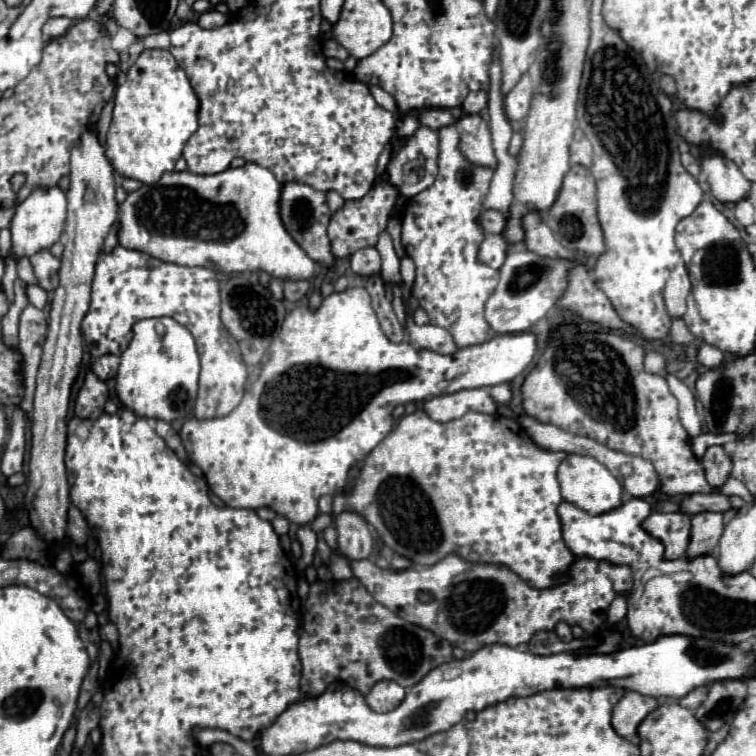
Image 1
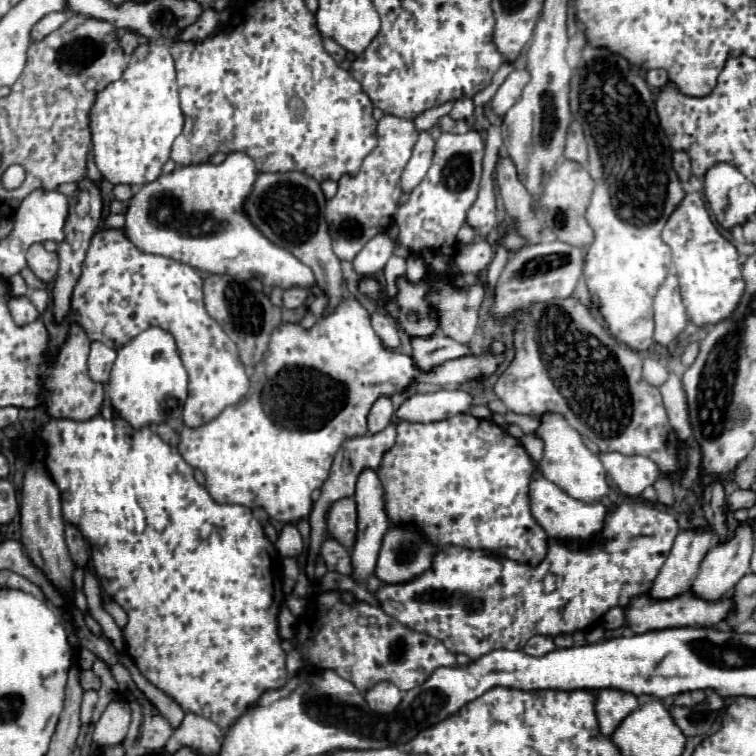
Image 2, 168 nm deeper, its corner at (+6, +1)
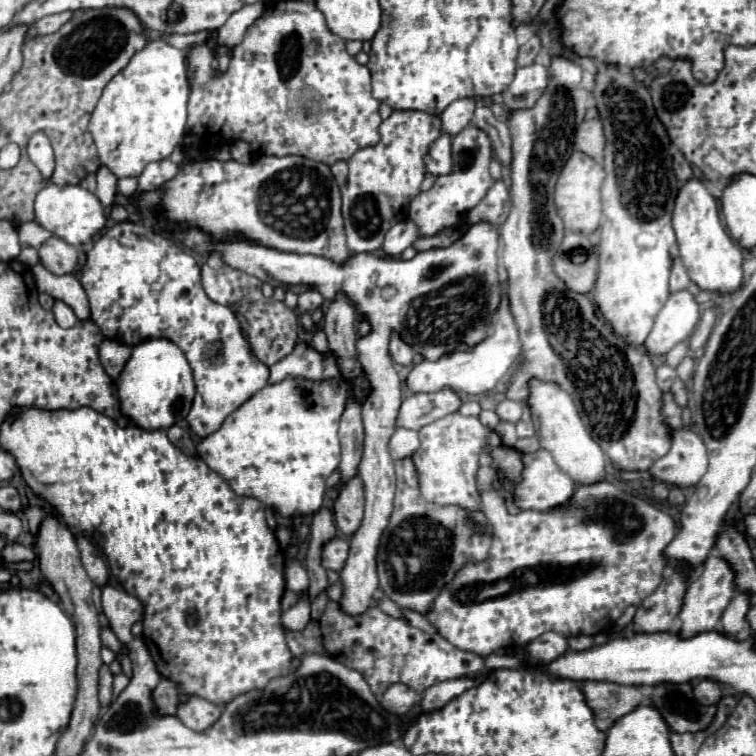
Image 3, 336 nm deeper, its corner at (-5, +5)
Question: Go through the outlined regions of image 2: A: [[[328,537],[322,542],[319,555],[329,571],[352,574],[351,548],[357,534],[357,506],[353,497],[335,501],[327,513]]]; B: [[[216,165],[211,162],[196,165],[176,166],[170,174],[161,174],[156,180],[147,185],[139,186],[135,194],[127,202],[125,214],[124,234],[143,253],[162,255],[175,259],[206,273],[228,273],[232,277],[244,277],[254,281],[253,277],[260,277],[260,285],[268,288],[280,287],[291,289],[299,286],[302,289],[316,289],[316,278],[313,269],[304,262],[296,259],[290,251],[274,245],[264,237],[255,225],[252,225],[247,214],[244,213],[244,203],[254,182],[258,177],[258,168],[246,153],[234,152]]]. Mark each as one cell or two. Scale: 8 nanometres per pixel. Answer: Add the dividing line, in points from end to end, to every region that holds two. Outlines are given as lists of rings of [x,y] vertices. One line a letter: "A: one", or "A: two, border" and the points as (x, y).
A: two, border (328, 537), (335, 538), (350, 550)
B: one

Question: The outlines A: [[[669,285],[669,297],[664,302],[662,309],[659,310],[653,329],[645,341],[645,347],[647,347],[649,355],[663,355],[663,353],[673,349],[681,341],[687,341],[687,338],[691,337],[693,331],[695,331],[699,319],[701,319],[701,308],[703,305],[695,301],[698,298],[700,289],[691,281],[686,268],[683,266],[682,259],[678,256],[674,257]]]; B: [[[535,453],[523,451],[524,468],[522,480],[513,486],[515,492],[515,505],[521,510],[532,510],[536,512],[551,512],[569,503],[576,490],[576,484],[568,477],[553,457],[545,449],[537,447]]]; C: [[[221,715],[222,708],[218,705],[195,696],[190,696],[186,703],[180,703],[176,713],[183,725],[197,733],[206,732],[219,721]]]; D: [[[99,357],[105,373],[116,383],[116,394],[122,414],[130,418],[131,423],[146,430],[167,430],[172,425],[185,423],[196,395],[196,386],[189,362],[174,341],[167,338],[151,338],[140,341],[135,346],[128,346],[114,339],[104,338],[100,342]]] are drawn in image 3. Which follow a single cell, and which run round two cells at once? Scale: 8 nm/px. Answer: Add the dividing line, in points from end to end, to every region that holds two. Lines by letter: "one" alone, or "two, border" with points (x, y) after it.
A: two, border (670, 293), (676, 289), (685, 288), (697, 295)
B: one
C: one
D: two, border (132, 346), (130, 354), (115, 380)

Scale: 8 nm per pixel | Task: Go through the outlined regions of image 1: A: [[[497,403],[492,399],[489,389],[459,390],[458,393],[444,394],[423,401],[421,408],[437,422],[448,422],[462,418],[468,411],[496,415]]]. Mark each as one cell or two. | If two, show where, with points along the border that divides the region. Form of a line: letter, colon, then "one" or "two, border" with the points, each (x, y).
A: one

